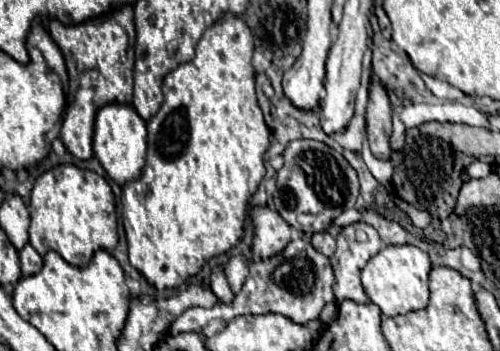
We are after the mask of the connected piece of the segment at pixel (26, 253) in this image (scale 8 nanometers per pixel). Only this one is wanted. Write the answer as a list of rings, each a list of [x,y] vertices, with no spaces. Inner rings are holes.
[[[26,244],[20,250],[20,260],[22,260],[22,274],[24,276],[32,276],[34,272],[42,270],[42,256],[30,244]]]

